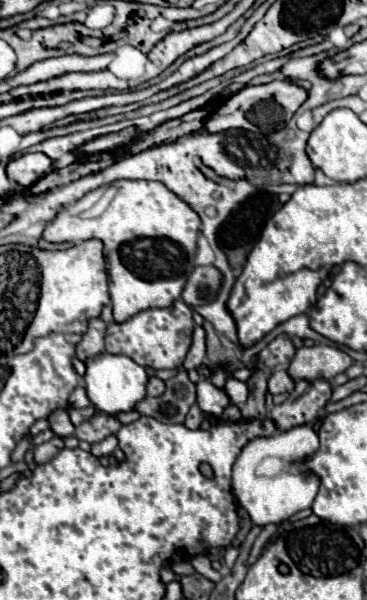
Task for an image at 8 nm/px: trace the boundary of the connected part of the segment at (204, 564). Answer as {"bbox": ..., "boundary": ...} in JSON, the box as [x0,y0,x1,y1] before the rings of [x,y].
{"bbox":[191,556,223,582],"boundary":[[[195,556],[195,558],[191,560],[191,564],[193,564],[193,568],[195,568],[199,574],[203,574],[205,578],[209,578],[209,580],[213,580],[213,582],[219,582],[219,580],[223,578],[217,570],[211,568],[211,560],[209,560],[207,556]]]}

